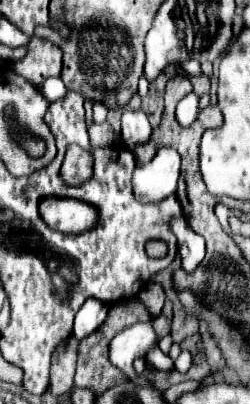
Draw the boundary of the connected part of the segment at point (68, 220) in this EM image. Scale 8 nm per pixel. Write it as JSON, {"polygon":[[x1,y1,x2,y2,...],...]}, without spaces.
{"polygon":[[48,196,40,202,40,216,52,230,80,234,96,224,98,210,80,200]]}

